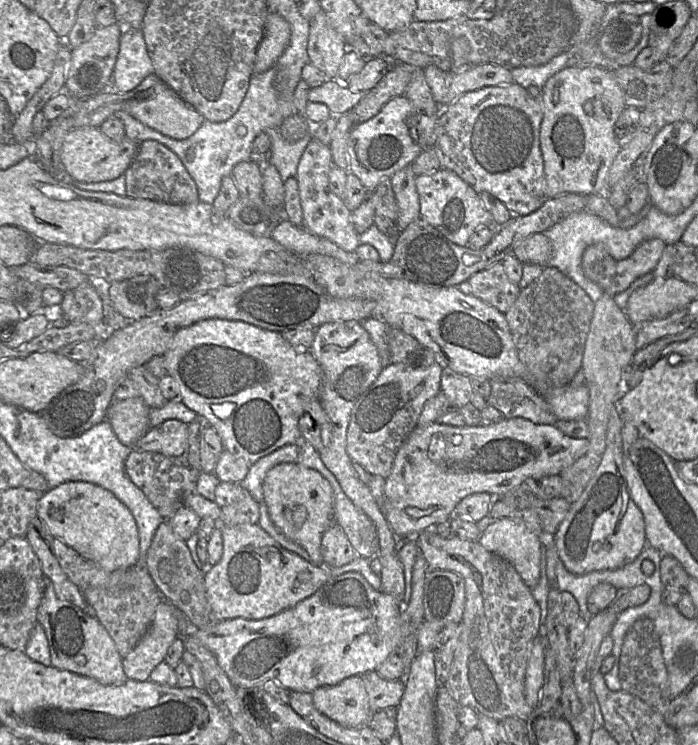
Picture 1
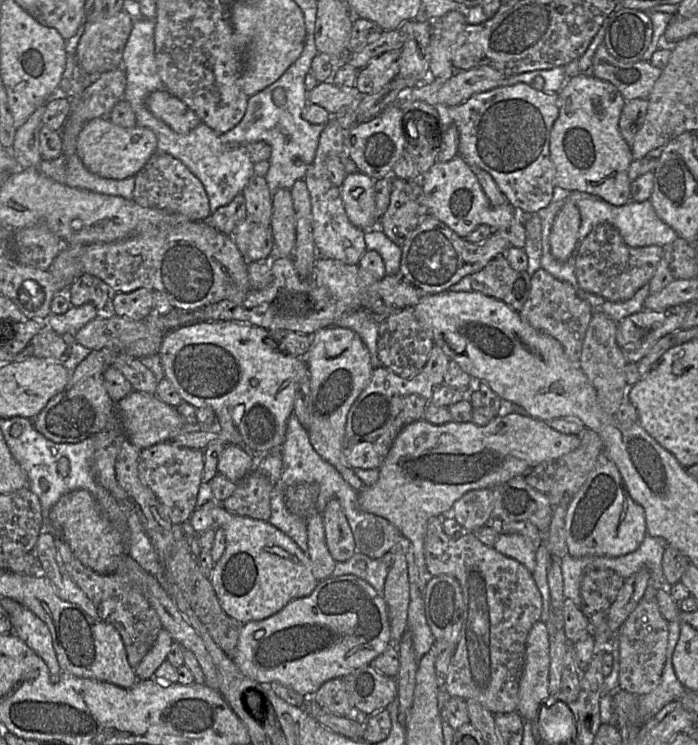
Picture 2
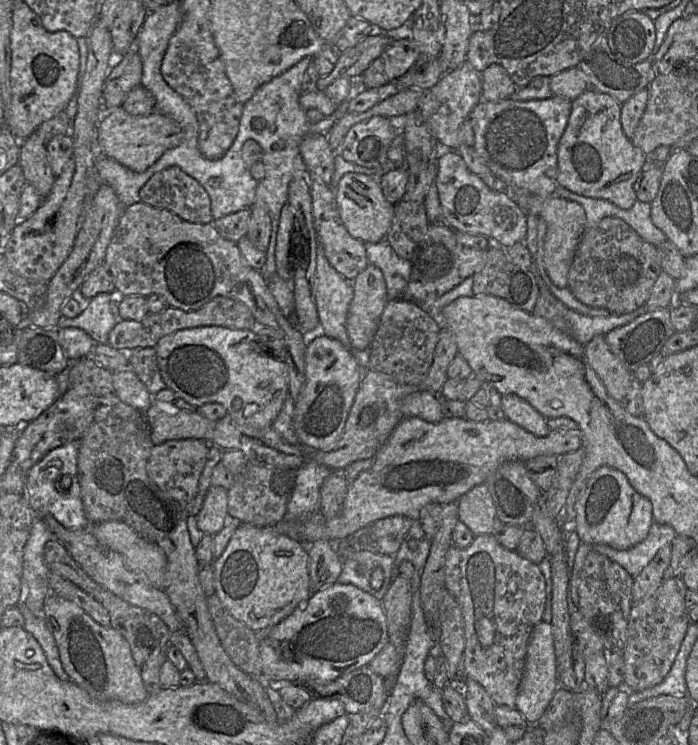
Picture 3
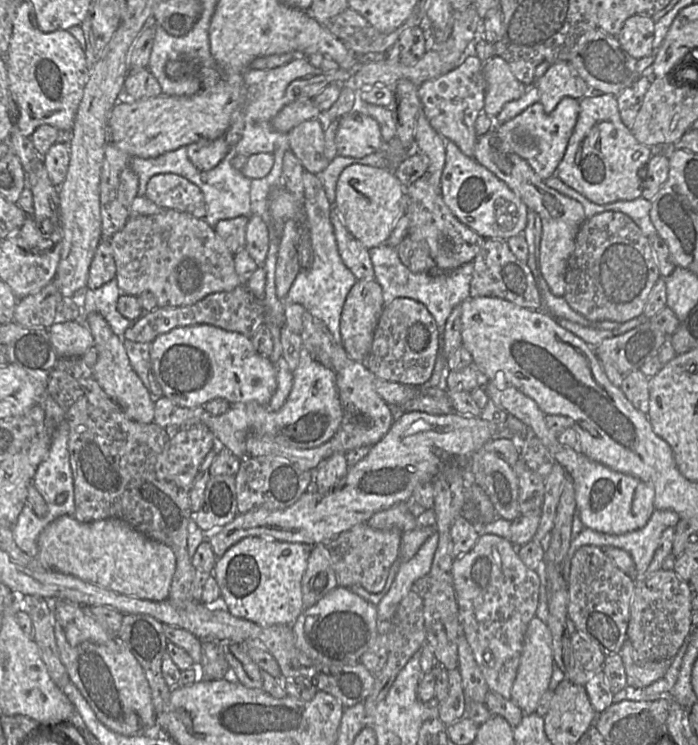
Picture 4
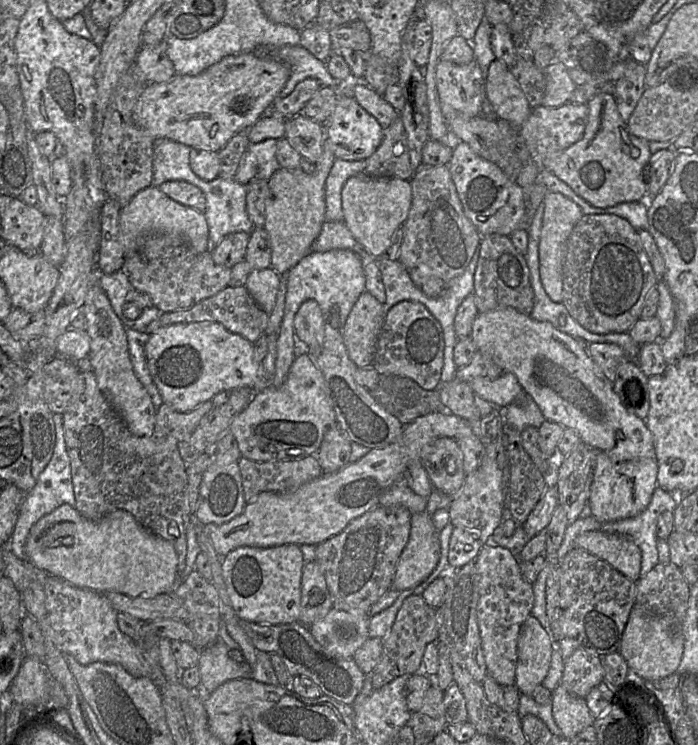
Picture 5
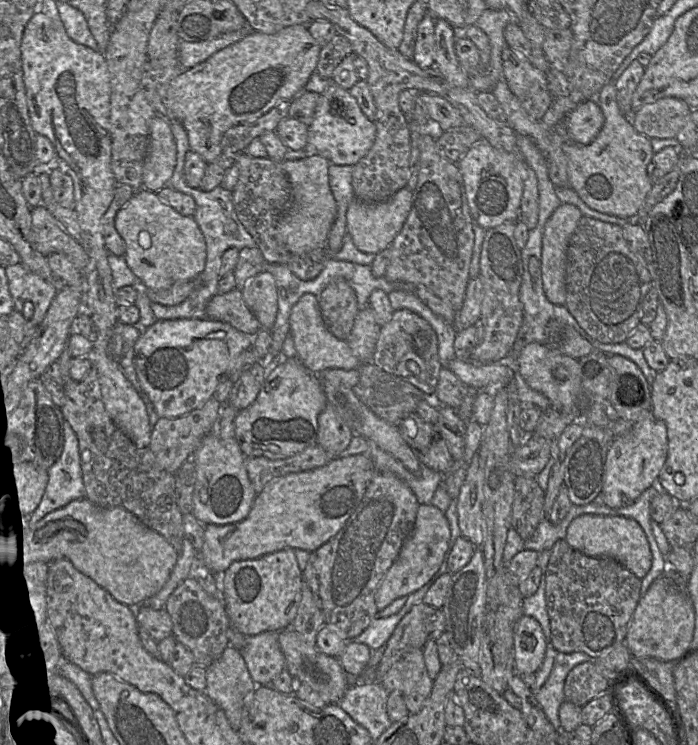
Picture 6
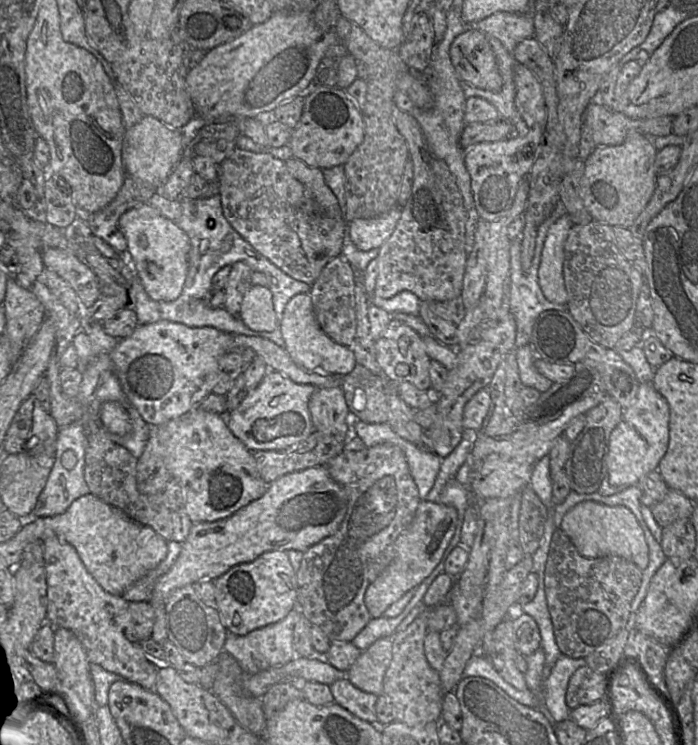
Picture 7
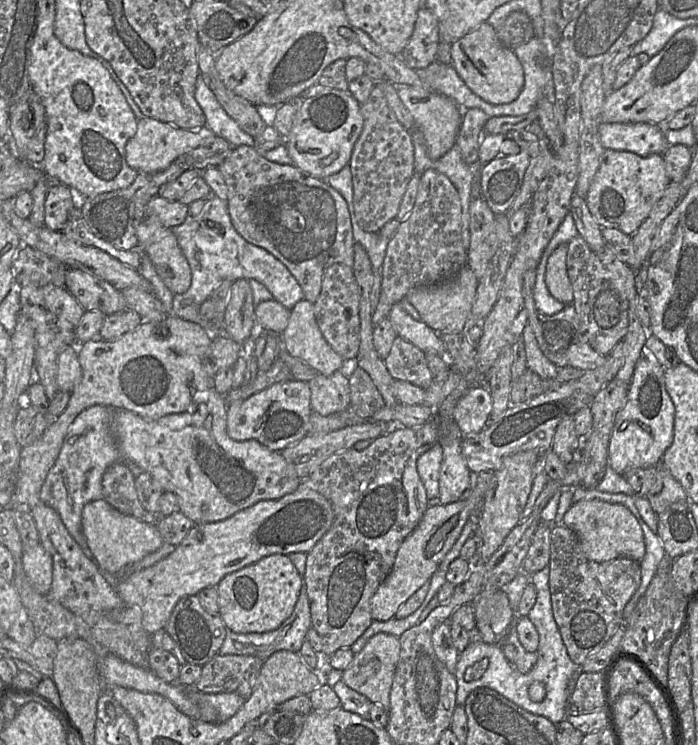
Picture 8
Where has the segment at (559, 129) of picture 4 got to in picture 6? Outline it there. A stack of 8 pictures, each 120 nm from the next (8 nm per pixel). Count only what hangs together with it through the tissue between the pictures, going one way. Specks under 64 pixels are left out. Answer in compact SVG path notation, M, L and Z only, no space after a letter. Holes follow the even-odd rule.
M597 99L583 101L565 117L568 137L578 144L591 143L600 133L604 122L605 117Z

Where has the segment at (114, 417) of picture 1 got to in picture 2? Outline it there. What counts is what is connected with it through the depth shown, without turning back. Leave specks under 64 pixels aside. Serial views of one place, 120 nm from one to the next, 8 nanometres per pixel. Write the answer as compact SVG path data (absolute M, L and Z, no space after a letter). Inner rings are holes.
M132 391L115 403L115 410L127 438L138 449L145 449L157 443L171 441L186 421L175 407L166 404L155 394L145 392Z

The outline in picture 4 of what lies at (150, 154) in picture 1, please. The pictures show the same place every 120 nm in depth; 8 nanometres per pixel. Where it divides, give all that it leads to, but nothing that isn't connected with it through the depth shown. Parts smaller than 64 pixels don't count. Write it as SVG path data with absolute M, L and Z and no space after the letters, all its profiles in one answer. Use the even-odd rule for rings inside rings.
M158 174L147 183L145 196L162 209L205 219L207 208L201 189L177 174Z

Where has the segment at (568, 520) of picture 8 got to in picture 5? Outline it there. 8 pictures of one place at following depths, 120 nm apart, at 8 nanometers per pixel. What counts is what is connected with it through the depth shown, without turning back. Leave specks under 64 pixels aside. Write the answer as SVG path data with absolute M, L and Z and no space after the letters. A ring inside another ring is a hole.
M587 531L576 538L575 547L606 561L634 582L640 579L641 550L633 540L624 535Z

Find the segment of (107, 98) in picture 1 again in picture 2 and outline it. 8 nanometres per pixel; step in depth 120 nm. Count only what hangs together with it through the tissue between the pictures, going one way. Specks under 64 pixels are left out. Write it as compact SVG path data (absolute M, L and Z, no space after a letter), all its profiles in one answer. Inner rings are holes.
M164 89L151 93L146 105L154 116L178 134L187 134L202 123L184 102Z

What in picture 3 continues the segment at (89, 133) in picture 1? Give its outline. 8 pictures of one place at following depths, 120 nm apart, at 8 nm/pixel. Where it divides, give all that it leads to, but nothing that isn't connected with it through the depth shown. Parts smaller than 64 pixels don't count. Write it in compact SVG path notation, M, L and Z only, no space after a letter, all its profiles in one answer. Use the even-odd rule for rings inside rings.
M121 107L102 108L102 116L96 128L99 152L122 166L143 172L154 164L167 150L179 145L182 140L180 125L173 119L156 111L147 115L134 116Z

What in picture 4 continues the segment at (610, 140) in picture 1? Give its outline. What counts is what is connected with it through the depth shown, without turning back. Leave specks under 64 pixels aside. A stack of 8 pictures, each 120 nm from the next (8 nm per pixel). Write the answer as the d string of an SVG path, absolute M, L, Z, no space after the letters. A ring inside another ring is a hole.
M589 89L587 96L580 99L579 104L577 123L555 175L595 204L604 205L620 200L631 201L639 198L642 195L643 181L639 176L639 169L647 165L653 154L648 146L636 140L632 131L623 123L617 96Z

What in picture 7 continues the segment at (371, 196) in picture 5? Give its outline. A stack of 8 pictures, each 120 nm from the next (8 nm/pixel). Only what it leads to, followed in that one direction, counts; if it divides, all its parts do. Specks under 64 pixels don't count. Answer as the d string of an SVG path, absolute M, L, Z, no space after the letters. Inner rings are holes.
M397 205L388 212L368 219L354 219L348 223L354 245L361 251L380 249L391 237L401 219L403 207Z

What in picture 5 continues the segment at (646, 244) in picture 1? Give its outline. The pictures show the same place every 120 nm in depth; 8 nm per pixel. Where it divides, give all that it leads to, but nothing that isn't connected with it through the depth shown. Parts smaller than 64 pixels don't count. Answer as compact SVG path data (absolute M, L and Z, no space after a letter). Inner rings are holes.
M615 214L584 215L568 240L563 266L563 304L587 330L596 334L627 333L641 318L649 292L658 281L642 245L638 231Z

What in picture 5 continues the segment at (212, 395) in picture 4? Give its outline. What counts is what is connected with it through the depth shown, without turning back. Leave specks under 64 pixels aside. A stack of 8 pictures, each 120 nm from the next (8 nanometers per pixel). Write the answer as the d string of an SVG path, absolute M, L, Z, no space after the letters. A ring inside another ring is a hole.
M191 322L173 324L150 334L145 344L147 367L163 403L178 412L190 412L201 404L211 401L214 395L223 390L249 387L262 390L271 383L265 377L261 362L254 355L253 343L239 334L228 331L217 322Z

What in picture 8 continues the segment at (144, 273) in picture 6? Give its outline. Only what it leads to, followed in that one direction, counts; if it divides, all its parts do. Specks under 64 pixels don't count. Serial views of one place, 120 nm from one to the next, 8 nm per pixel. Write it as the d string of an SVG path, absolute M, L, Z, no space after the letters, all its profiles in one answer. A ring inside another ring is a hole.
M146 216L136 226L136 234L138 238L137 250L147 254L165 286L173 294L186 292L191 285L191 269L172 229L162 225L156 217Z

